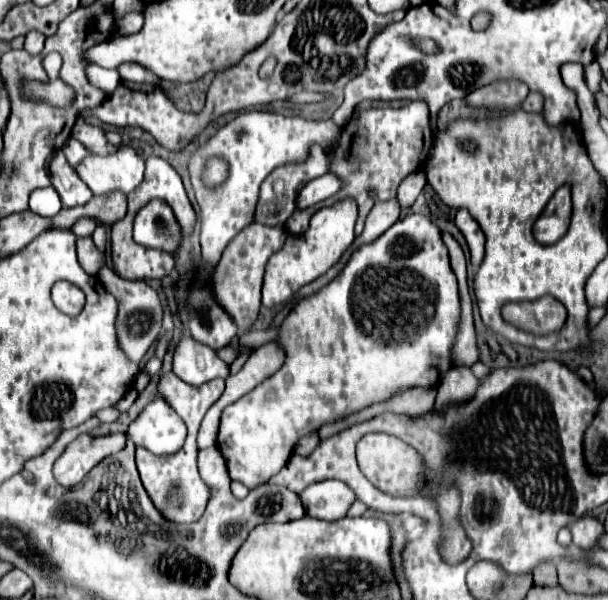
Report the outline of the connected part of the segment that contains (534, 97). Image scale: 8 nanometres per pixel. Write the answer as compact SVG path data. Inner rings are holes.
M530 92L522 102L522 110L526 112L540 112L542 110L542 96L540 92Z

